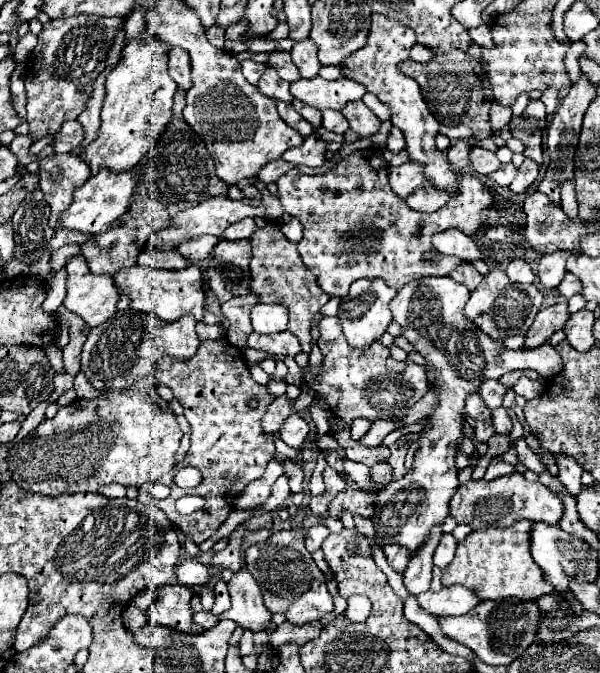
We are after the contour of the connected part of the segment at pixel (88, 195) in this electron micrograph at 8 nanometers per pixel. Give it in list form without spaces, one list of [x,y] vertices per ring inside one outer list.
[[[100,169],[98,175],[90,177],[82,187],[74,191],[74,199],[70,207],[64,213],[60,213],[60,227],[80,231],[86,235],[94,235],[94,237],[108,231],[112,221],[116,221],[120,215],[126,213],[130,199],[134,195],[134,185],[136,185],[136,179],[128,171],[110,173],[108,169]]]

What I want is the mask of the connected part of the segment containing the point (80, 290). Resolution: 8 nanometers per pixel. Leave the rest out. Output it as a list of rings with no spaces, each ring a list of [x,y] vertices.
[[[82,255],[70,257],[64,269],[68,273],[68,293],[64,297],[68,311],[82,317],[90,327],[104,323],[116,313],[120,293],[112,283],[112,275],[92,273]]]

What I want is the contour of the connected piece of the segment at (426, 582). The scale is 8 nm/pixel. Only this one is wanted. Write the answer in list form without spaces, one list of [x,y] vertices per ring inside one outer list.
[[[436,529],[436,533],[432,533],[432,541],[428,541],[428,545],[424,545],[424,551],[420,551],[416,557],[410,559],[410,563],[404,571],[404,585],[410,595],[420,595],[430,589],[432,567],[434,567],[432,555],[440,541],[440,535],[442,535],[442,529]]]

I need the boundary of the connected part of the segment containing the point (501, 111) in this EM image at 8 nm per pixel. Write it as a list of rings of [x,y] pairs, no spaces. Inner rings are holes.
[[[492,101],[492,109],[490,109],[490,119],[492,119],[492,127],[498,133],[502,127],[506,127],[512,119],[512,107],[504,107],[496,101]]]

